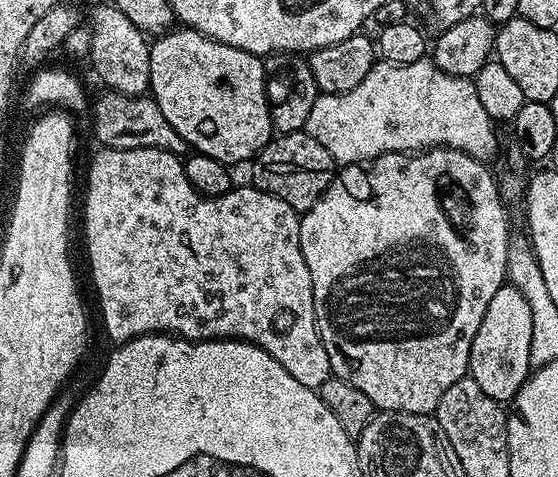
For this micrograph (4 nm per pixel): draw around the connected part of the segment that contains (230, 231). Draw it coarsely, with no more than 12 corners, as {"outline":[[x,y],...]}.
{"outline":[[163,148],[89,162],[113,344],[250,342],[331,376],[291,204]]}

